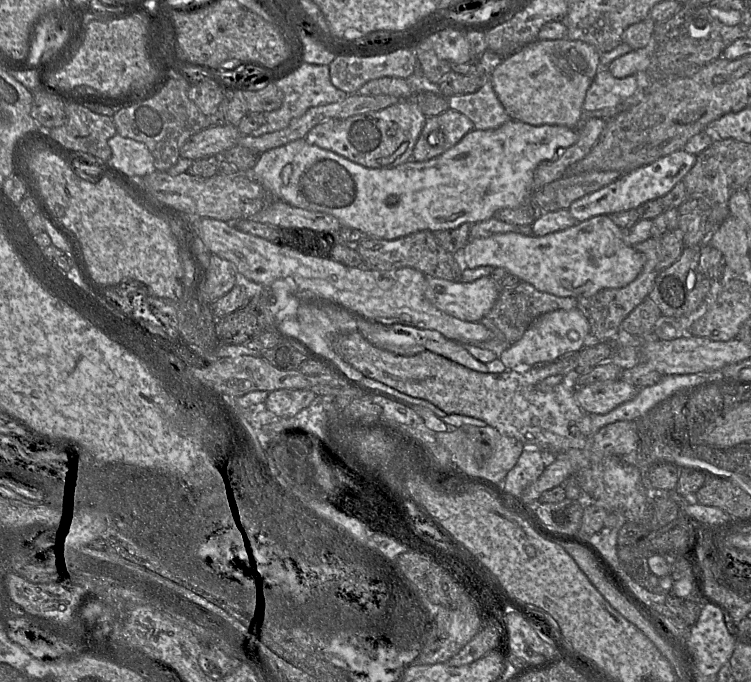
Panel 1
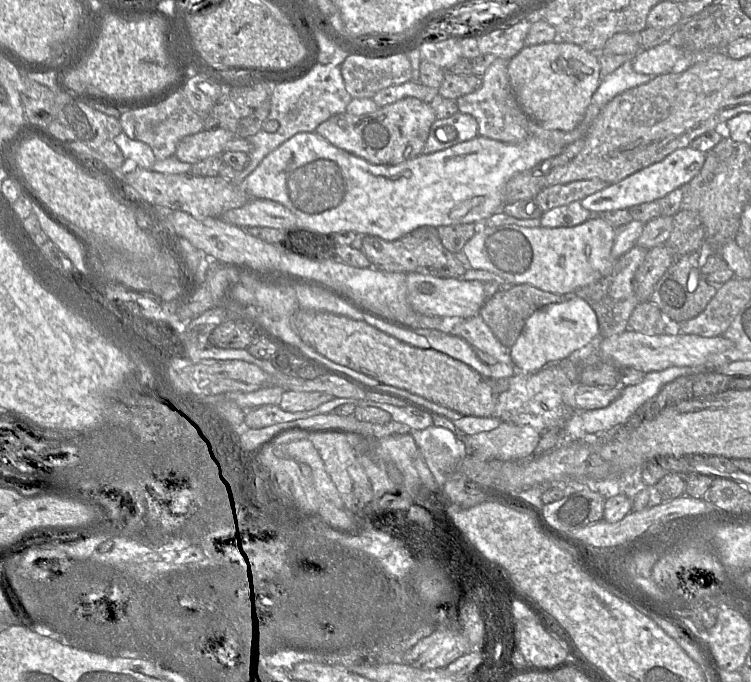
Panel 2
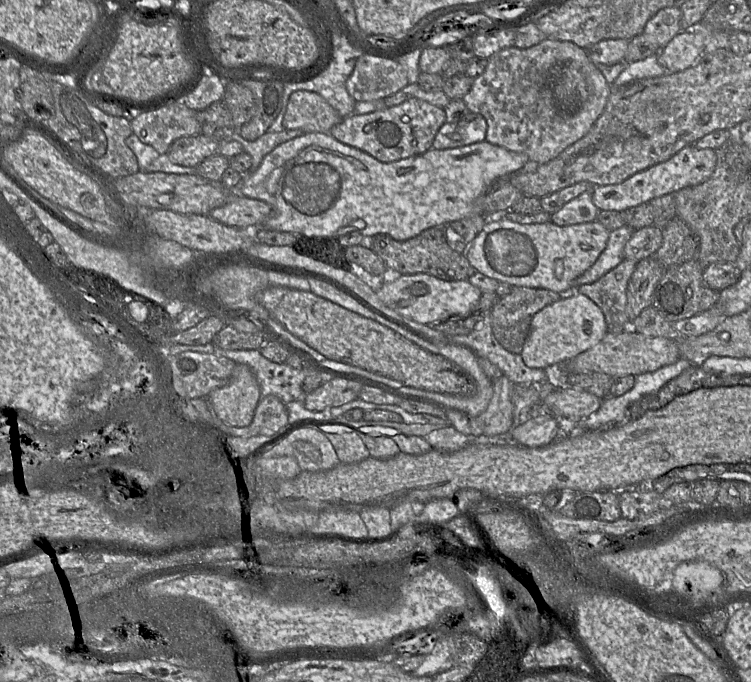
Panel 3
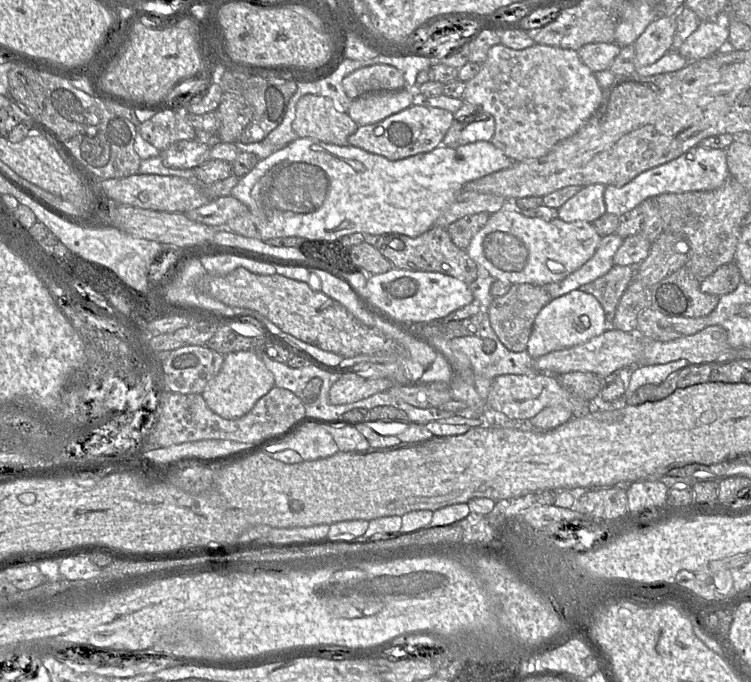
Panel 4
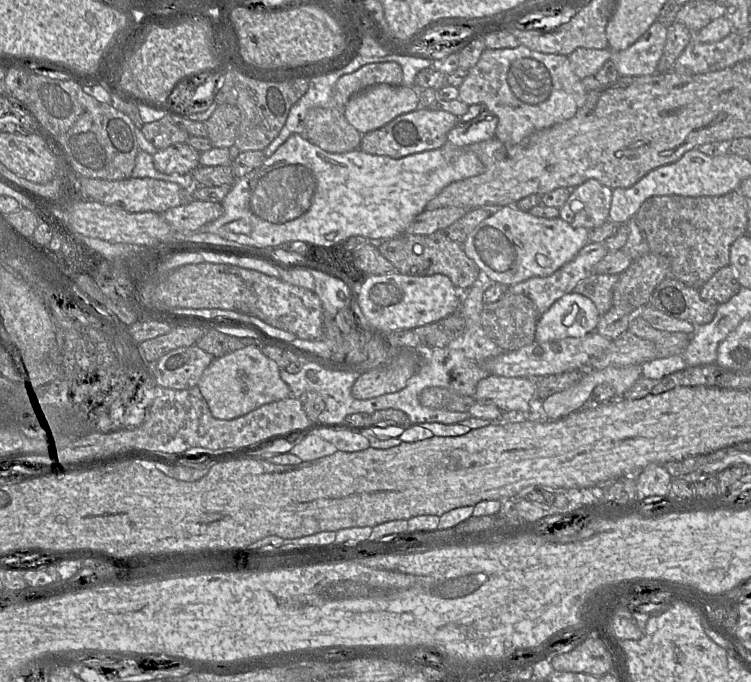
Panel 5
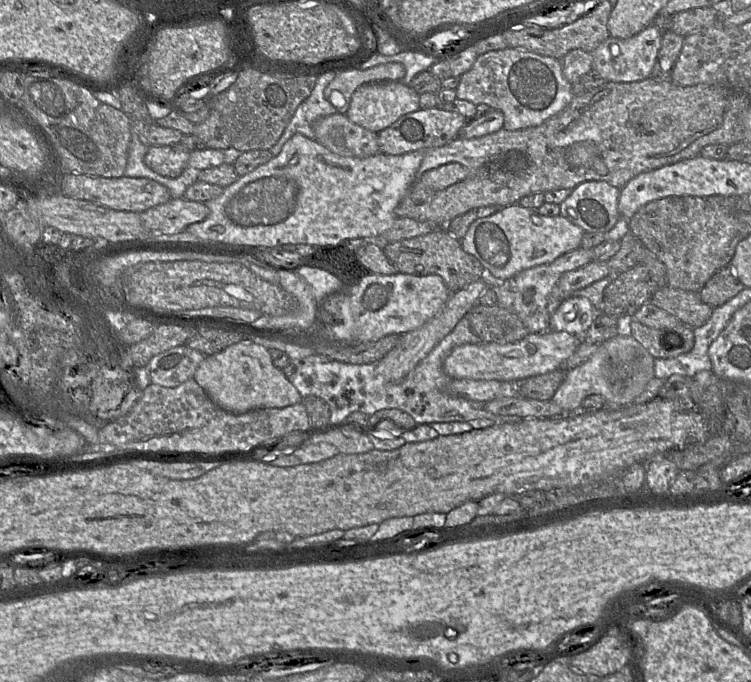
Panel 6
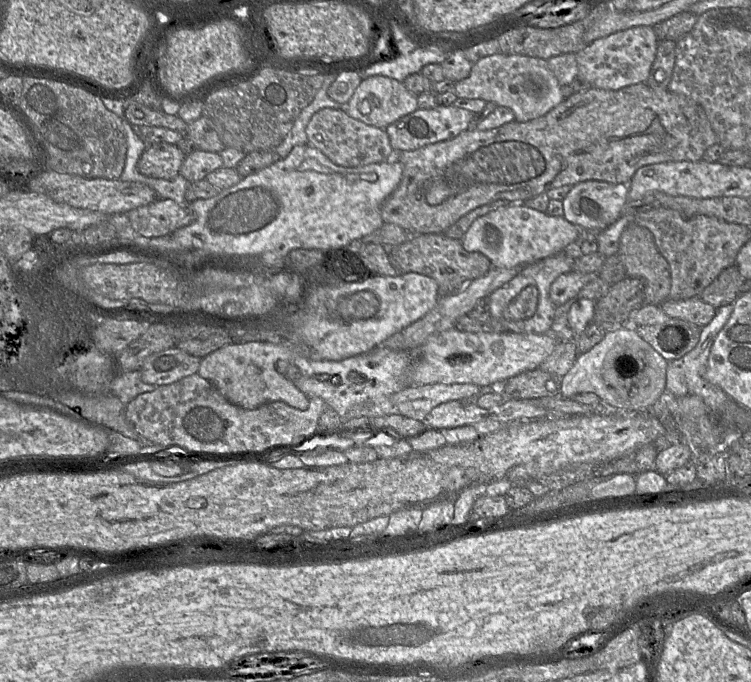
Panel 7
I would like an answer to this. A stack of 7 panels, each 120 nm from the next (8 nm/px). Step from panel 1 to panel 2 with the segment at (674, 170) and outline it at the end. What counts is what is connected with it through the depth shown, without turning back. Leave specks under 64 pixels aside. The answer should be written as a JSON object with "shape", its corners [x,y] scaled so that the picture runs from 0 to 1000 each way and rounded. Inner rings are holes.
{"shape":[[[919,214],[901,218],[883,235],[859,245],[830,264],[778,290],[774,293],[774,301],[788,314],[802,314],[819,308],[839,306],[862,296],[876,295],[896,279],[907,276],[919,267],[936,245],[939,227],[939,224],[925,220]]]}

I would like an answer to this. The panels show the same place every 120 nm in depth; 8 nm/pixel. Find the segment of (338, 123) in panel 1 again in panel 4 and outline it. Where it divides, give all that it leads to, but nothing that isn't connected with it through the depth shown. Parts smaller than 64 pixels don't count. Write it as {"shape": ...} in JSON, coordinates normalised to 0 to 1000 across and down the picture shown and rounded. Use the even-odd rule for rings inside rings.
{"shape":[[[549,152],[502,180],[477,185],[463,201],[463,211],[510,229],[519,236],[529,236],[557,224],[573,223],[586,214],[603,177],[603,166],[597,161]]]}

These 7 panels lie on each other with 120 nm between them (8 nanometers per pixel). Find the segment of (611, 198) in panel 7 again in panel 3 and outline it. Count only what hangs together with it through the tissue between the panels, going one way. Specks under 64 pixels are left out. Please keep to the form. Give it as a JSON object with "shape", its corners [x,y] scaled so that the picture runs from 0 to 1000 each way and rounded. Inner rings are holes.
{"shape":[[[788,277],[776,282],[734,314],[732,324],[742,331],[758,331],[794,324],[798,306],[788,295]]]}

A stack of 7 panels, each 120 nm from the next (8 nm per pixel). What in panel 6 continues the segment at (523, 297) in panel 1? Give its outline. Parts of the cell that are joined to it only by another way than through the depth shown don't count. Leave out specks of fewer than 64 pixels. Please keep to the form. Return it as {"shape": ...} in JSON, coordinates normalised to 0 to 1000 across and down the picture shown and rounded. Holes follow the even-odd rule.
{"shape":[[[632,447],[625,456],[626,482],[643,503],[684,503],[704,490],[695,471],[664,447]]]}

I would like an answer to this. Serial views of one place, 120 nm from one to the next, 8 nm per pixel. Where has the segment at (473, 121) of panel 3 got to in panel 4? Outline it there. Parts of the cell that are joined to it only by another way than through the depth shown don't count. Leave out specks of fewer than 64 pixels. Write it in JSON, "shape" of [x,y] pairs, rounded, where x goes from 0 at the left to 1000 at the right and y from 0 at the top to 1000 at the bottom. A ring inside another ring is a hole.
{"shape":[[[640,164],[635,170],[623,172],[618,179],[603,177],[587,213],[611,216],[623,210],[650,208],[655,204],[658,192],[658,173],[647,164]]]}

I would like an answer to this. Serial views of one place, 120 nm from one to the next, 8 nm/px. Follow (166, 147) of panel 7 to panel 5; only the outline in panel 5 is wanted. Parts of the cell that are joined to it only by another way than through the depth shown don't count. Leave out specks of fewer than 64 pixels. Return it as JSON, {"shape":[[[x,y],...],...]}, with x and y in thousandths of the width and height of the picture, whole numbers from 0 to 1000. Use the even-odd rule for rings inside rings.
{"shape":[[[233,210],[204,227],[205,245],[217,255],[256,254],[265,242],[266,223],[250,210]]]}

